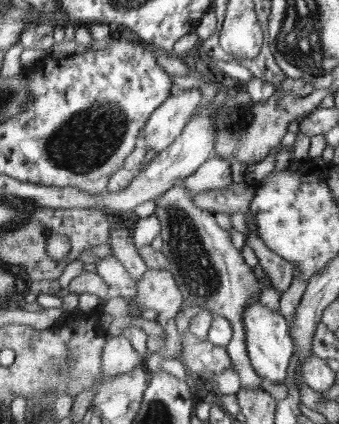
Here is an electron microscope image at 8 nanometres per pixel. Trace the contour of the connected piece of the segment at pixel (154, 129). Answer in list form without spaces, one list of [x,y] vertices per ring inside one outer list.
[[[199,89],[172,91],[153,111],[140,132],[145,138],[147,150],[155,149],[159,153],[175,141],[204,99]]]

